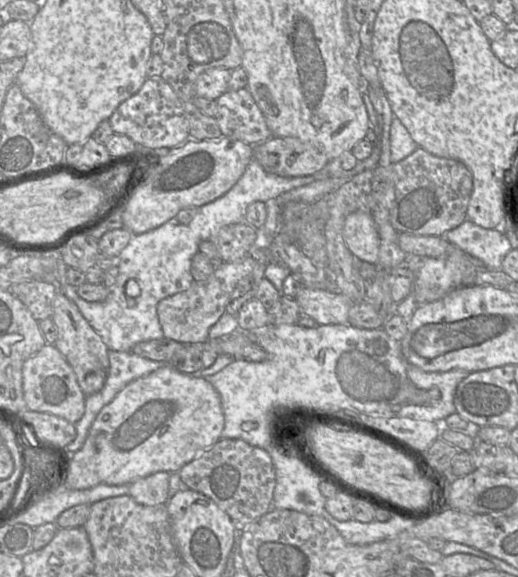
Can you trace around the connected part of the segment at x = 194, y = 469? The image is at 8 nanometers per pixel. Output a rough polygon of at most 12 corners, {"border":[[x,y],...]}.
{"border":[[221,438],[178,471],[238,532],[272,508],[267,451]]}

